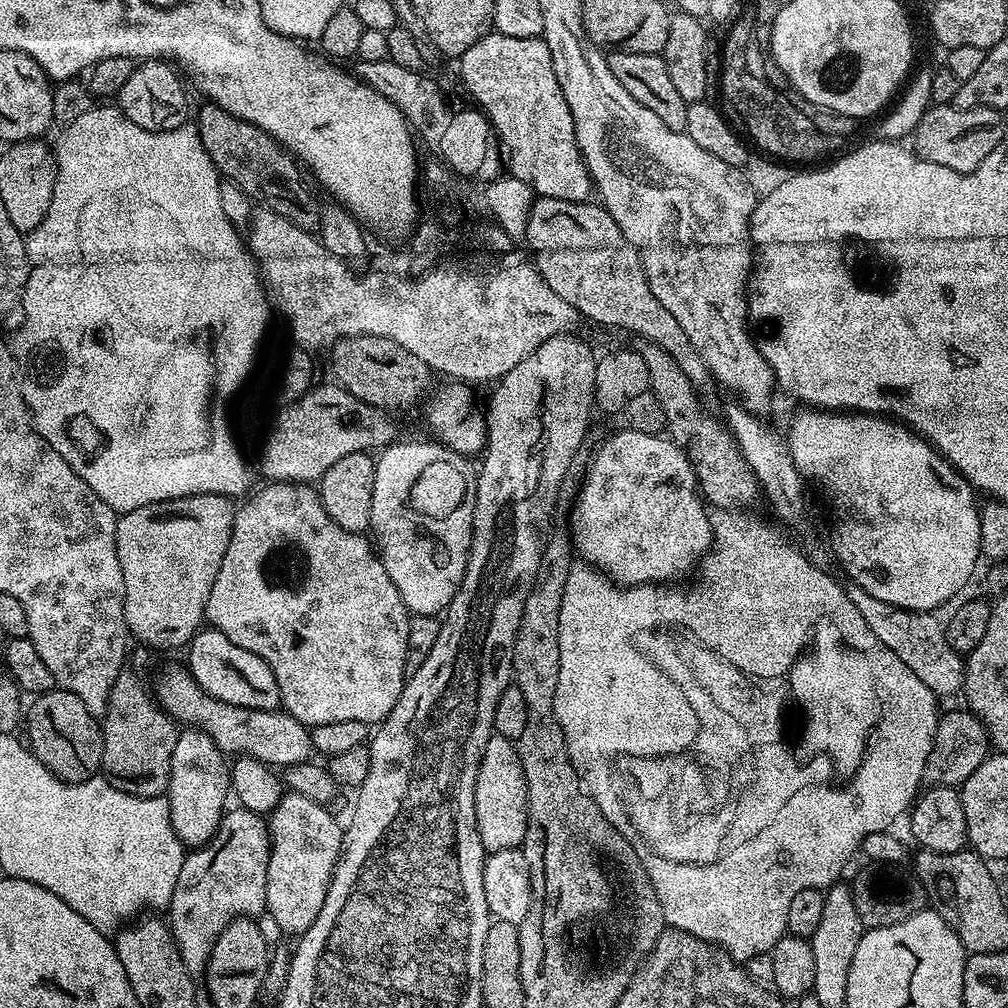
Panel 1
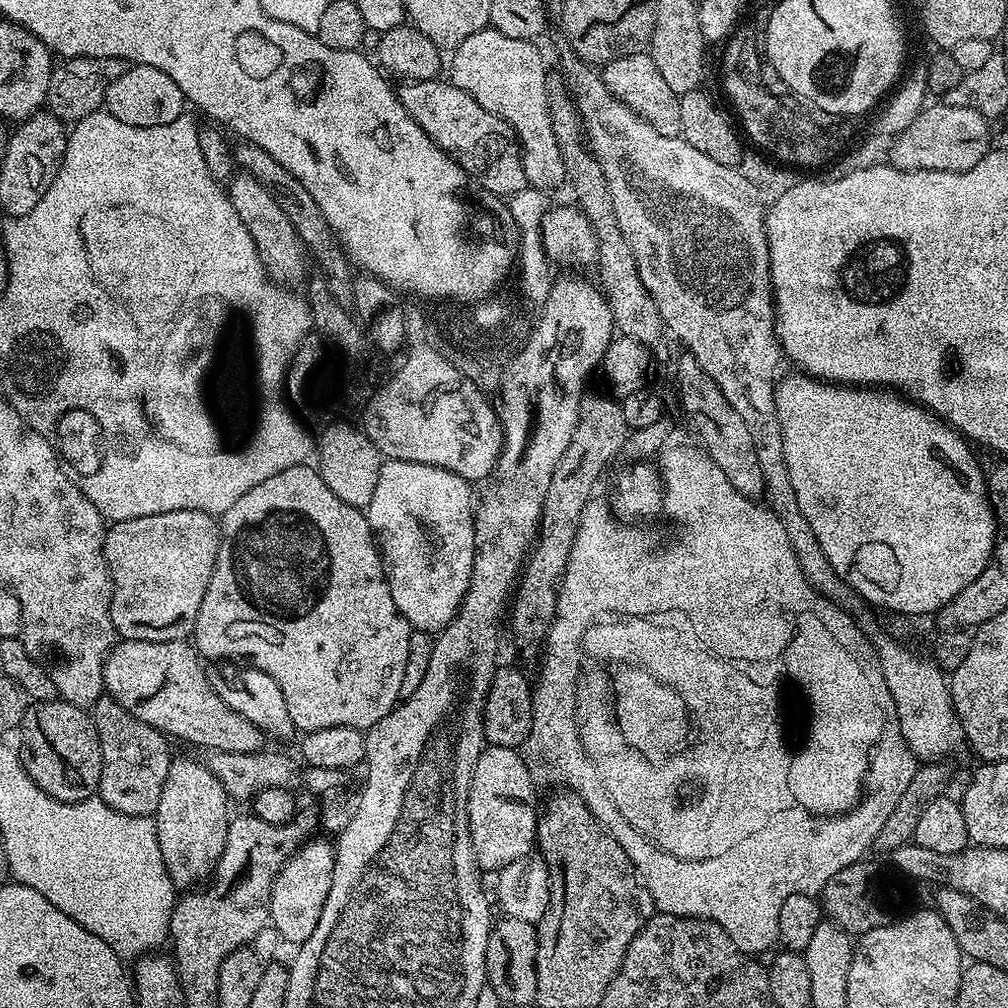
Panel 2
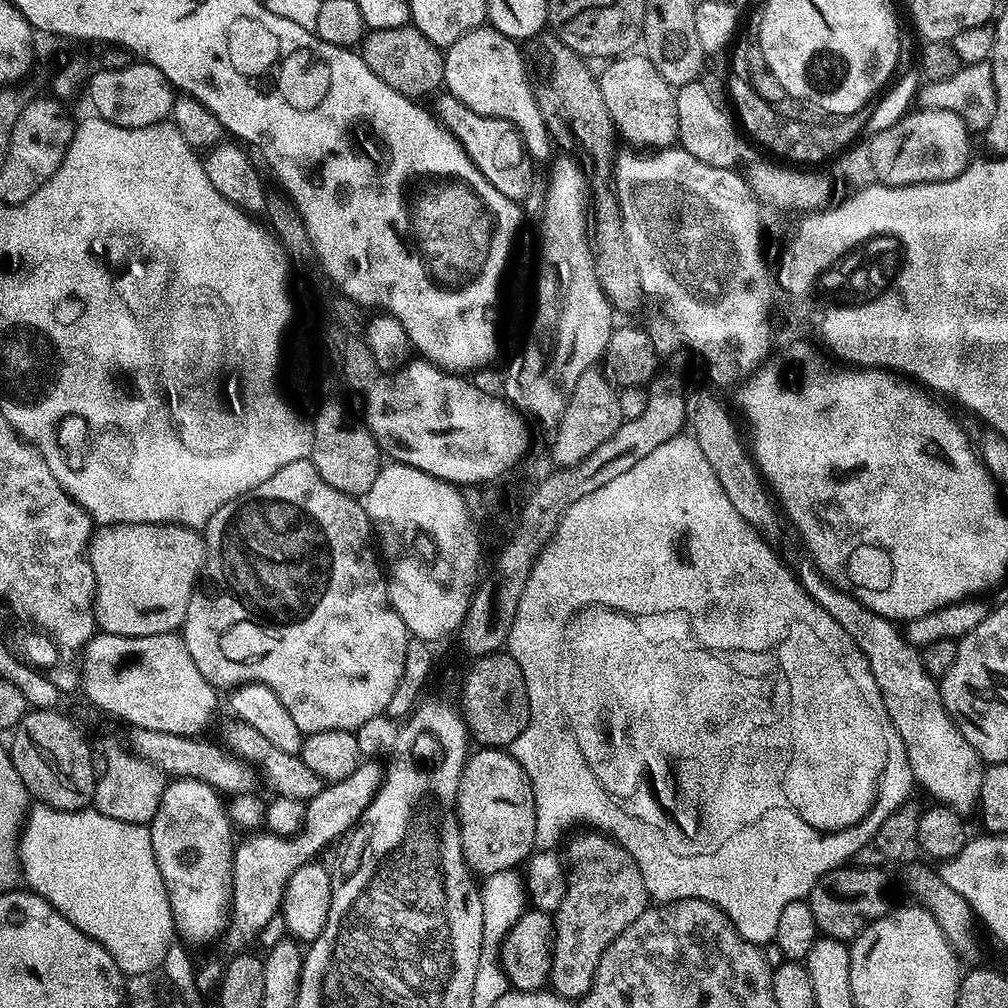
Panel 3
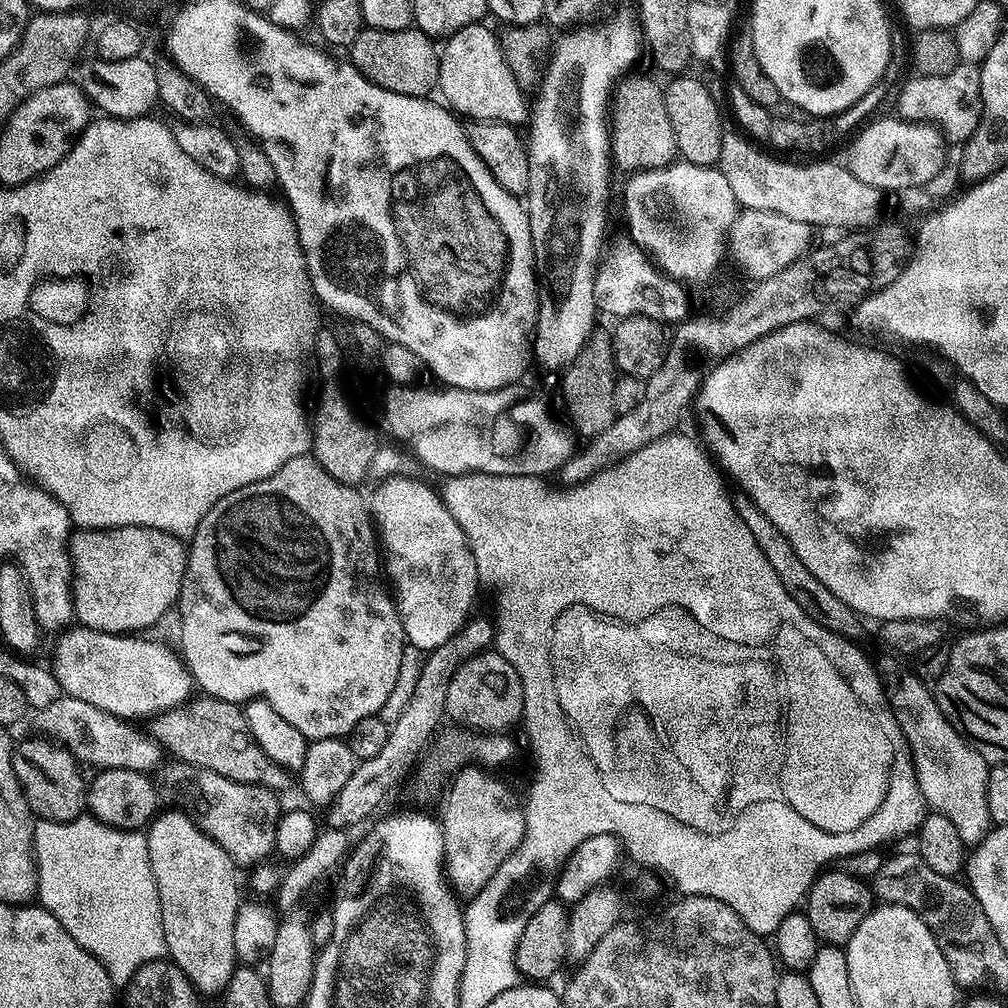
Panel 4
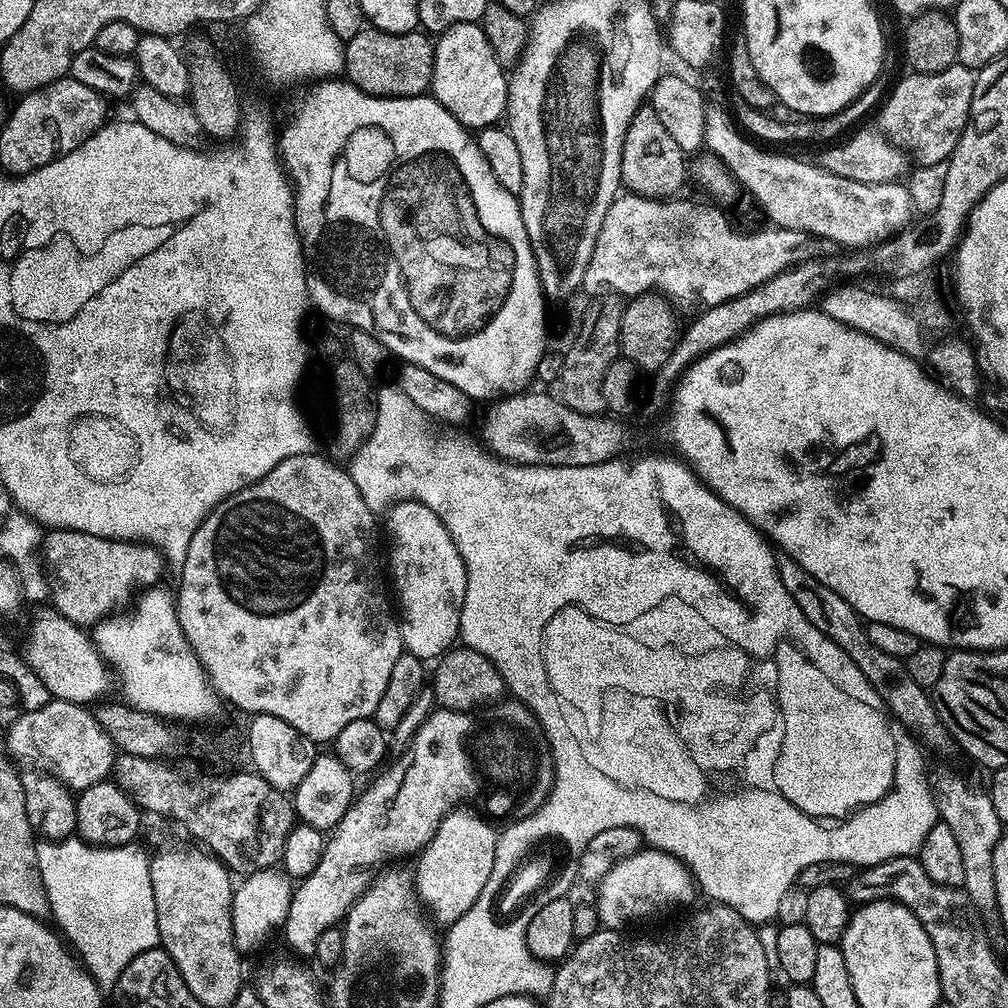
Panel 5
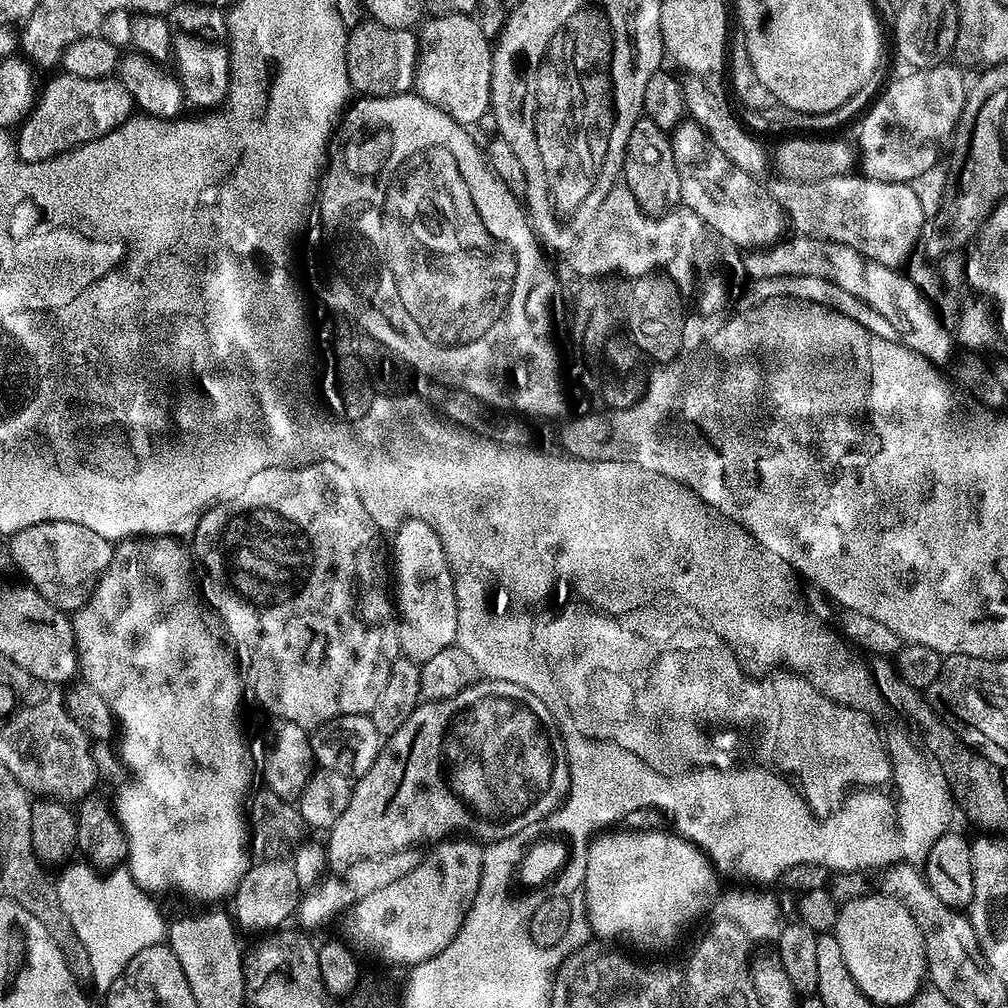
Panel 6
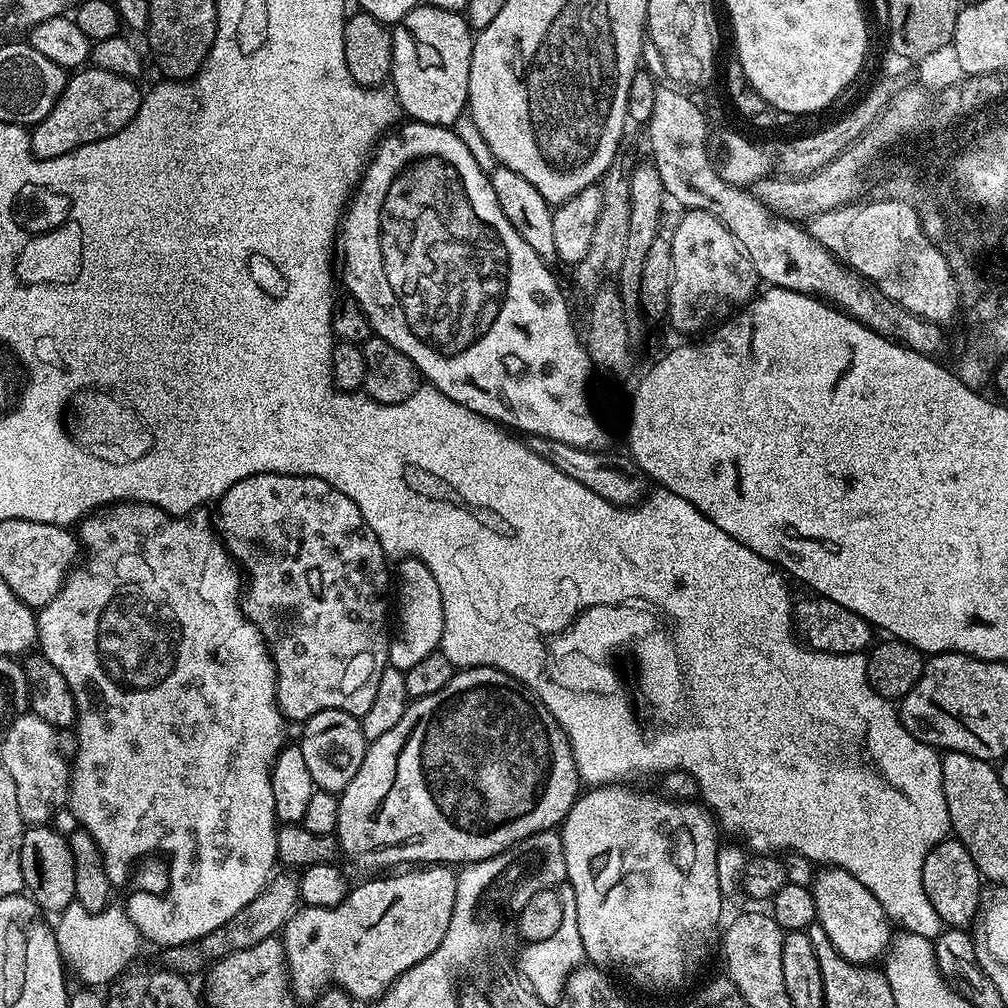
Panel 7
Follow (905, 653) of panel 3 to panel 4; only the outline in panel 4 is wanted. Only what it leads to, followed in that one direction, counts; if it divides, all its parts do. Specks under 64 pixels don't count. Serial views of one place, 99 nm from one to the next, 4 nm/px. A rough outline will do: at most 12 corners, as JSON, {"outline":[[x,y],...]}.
{"outline":[[914,674],[890,695],[924,803],[965,846],[993,827],[989,764]]}

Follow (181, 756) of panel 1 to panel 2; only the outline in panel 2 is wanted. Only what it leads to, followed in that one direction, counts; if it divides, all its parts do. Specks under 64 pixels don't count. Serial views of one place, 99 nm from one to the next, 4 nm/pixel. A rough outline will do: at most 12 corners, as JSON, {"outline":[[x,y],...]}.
{"outline":[[173,759],[154,819],[174,884],[225,849],[230,798],[205,763]]}

